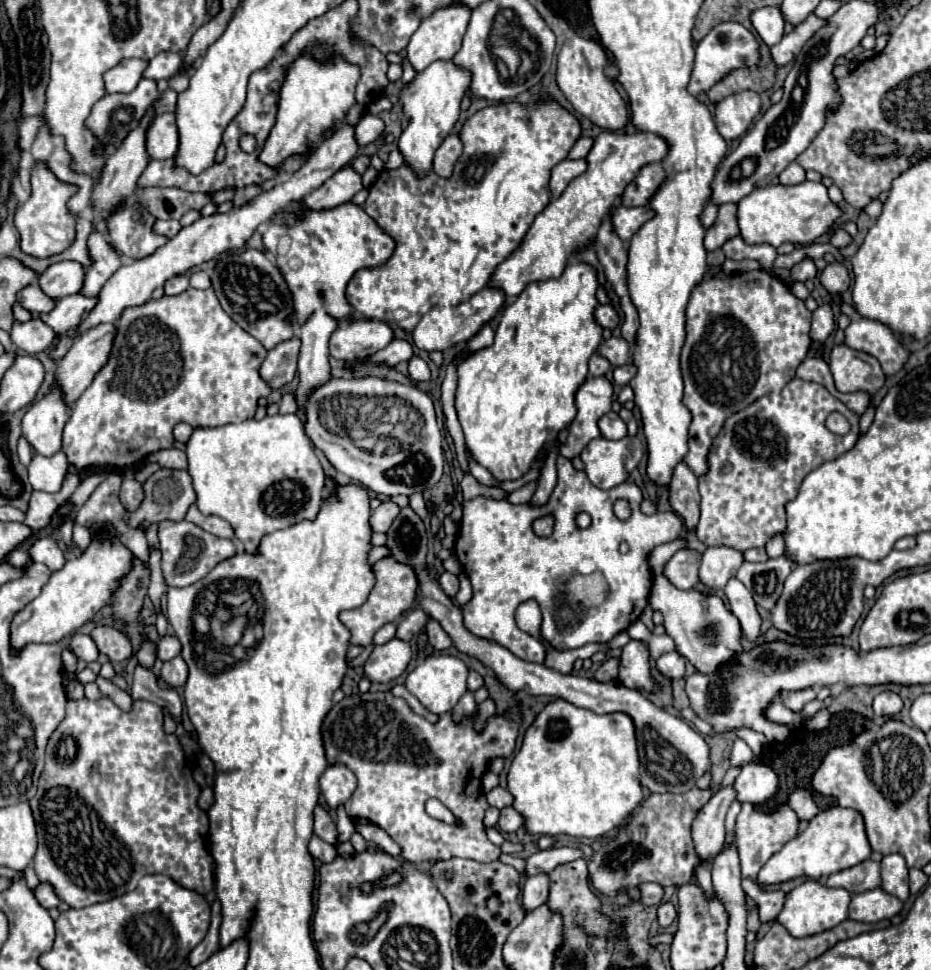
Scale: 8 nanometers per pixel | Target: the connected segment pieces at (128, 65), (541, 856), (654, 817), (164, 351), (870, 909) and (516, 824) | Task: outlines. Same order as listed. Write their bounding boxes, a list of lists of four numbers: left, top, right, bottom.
[[103,58,147,94],[526,846,583,875],[589,788,711,900],[63,288,271,470],[849,888,903,922],[497,806,523,834]]

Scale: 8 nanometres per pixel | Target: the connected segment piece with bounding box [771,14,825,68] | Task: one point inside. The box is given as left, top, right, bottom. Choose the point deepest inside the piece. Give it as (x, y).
(790, 46)

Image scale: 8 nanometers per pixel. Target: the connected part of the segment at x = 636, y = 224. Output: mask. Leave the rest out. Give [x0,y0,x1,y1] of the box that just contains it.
[609,206,653,242]

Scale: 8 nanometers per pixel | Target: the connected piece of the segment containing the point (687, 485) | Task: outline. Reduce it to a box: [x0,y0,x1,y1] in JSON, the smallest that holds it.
[669,466,699,532]

